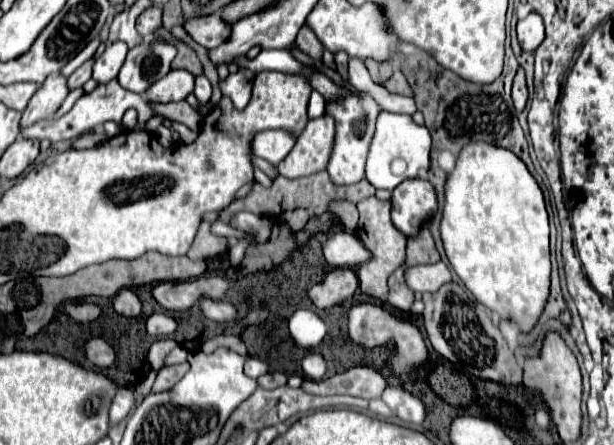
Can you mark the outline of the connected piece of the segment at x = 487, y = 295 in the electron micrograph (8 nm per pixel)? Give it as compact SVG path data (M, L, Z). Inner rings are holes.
M485 141L465 145L457 155L455 169L445 181L445 205L439 231L449 263L475 299L491 309L497 309L499 301L505 303L505 307L501 307L503 313L513 313L521 323L521 329L529 331L537 323L549 295L551 261L549 218L543 191L527 165L513 151L501 149L499 145L489 145Z

